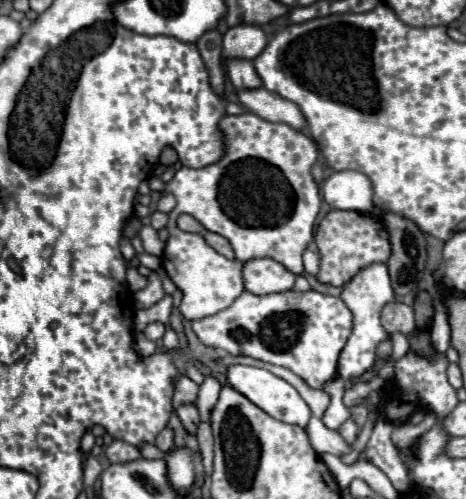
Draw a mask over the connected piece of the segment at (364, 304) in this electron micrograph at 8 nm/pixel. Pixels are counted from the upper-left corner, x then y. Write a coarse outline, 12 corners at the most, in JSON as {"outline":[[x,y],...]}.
{"outline":[[372,264],[342,290],[352,334],[338,374],[356,380],[388,340],[380,312],[394,302],[388,268]]}

